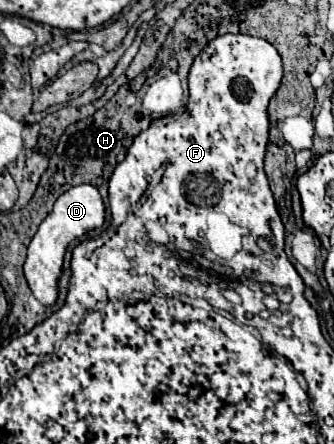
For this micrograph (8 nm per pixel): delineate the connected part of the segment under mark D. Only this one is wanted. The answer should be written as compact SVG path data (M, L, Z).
M77 185L65 191L57 201L53 211L45 217L45 221L39 225L29 249L27 249L27 261L25 261L25 277L33 291L33 297L39 299L43 305L53 305L57 299L57 279L61 275L63 257L67 251L67 245L85 235L91 229L101 227L105 221L105 205L103 199L93 185Z

